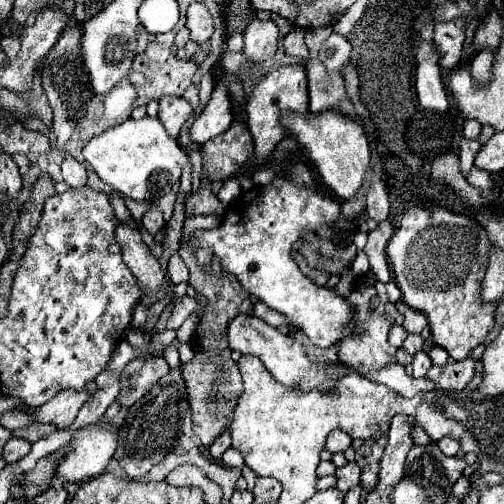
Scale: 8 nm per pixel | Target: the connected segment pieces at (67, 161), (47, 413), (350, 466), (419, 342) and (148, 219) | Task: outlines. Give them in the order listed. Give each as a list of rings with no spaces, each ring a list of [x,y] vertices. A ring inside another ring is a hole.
[[[65,155],[63,157],[63,165],[61,165],[61,175],[65,179],[65,183],[69,183],[71,187],[83,187],[87,183],[87,171],[85,165],[79,163],[75,157]]]
[[[83,389],[83,391],[61,391],[51,401],[37,407],[33,411],[33,417],[39,423],[55,423],[59,429],[65,429],[73,423],[73,419],[77,417],[77,411],[89,401],[89,395],[91,393],[87,389]]]
[[[347,463],[343,467],[339,467],[335,471],[335,477],[337,477],[337,489],[339,491],[349,491],[351,487],[359,485],[359,467],[357,463]]]
[[[407,335],[407,339],[403,341],[403,347],[405,347],[407,353],[415,355],[415,353],[421,351],[421,347],[423,347],[423,337],[421,337],[421,335]]]
[[[151,207],[151,209],[145,211],[145,215],[143,215],[143,219],[141,219],[141,225],[143,225],[143,229],[147,229],[151,235],[155,235],[157,231],[161,231],[161,229],[165,227],[165,219],[163,219],[163,215],[161,215],[159,209]]]

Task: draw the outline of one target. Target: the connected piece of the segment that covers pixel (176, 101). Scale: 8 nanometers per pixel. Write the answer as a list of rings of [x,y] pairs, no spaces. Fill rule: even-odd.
[[[163,97],[159,101],[159,119],[171,137],[179,135],[181,125],[191,117],[193,107],[183,97]]]

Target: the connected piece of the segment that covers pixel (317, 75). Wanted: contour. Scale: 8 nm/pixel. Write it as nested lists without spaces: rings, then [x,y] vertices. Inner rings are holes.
[[[307,61],[307,79],[309,79],[309,97],[311,97],[311,111],[327,111],[337,109],[339,99],[343,99],[345,93],[345,81],[339,73],[329,75],[321,61]]]

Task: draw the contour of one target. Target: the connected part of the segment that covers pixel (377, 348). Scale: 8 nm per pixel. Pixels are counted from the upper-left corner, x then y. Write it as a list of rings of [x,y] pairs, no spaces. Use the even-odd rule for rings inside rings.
[[[367,287],[364,289],[355,289],[347,299],[349,303],[355,307],[355,331],[353,335],[345,337],[341,341],[341,347],[339,347],[339,361],[349,365],[349,367],[355,367],[359,369],[361,373],[369,373],[373,369],[381,369],[381,367],[387,367],[391,363],[395,363],[395,353],[397,349],[389,345],[387,341],[387,333],[389,333],[389,321],[387,317],[377,317],[371,313],[371,307],[369,307],[369,301],[371,297],[377,295],[377,291],[374,287]]]

